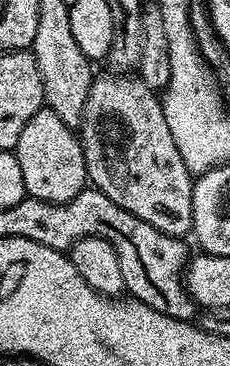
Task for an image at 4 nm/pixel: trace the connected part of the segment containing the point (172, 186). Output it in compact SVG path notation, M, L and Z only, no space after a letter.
M105 71L105 74L94 76L91 83L91 91L87 91L87 103L83 107L83 119L79 130L81 146L85 152L85 166L89 172L89 181L92 188L103 191L107 199L115 199L123 211L131 211L131 215L139 215L143 223L151 223L160 233L166 233L172 237L184 238L193 228L193 183L194 174L190 173L188 167L183 163L183 157L179 155L179 147L175 147L175 139L171 139L171 127L167 127L167 115L163 115L161 106L161 97L152 89L143 83L140 77L130 75L125 71Z

